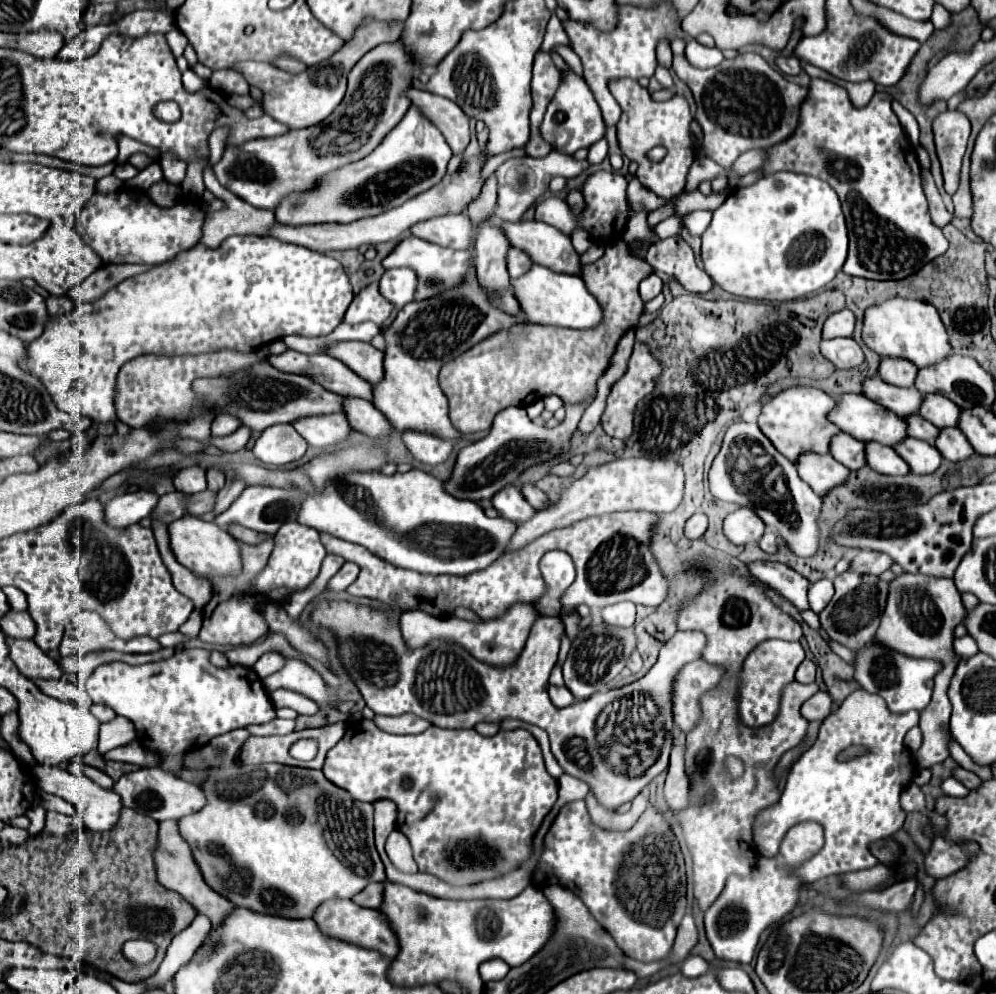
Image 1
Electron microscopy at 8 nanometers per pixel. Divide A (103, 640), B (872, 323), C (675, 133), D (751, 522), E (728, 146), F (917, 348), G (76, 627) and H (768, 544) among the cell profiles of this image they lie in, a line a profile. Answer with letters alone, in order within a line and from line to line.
A G
B F
C
D
E
H

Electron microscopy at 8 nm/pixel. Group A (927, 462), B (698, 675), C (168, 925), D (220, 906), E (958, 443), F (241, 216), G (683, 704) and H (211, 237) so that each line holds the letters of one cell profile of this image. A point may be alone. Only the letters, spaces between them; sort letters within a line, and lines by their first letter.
A
B G
C
D
E
F H

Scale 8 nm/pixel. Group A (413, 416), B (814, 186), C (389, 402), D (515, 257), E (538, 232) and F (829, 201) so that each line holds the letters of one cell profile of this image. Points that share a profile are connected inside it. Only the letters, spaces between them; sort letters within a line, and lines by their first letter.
A C
B F
D
E

